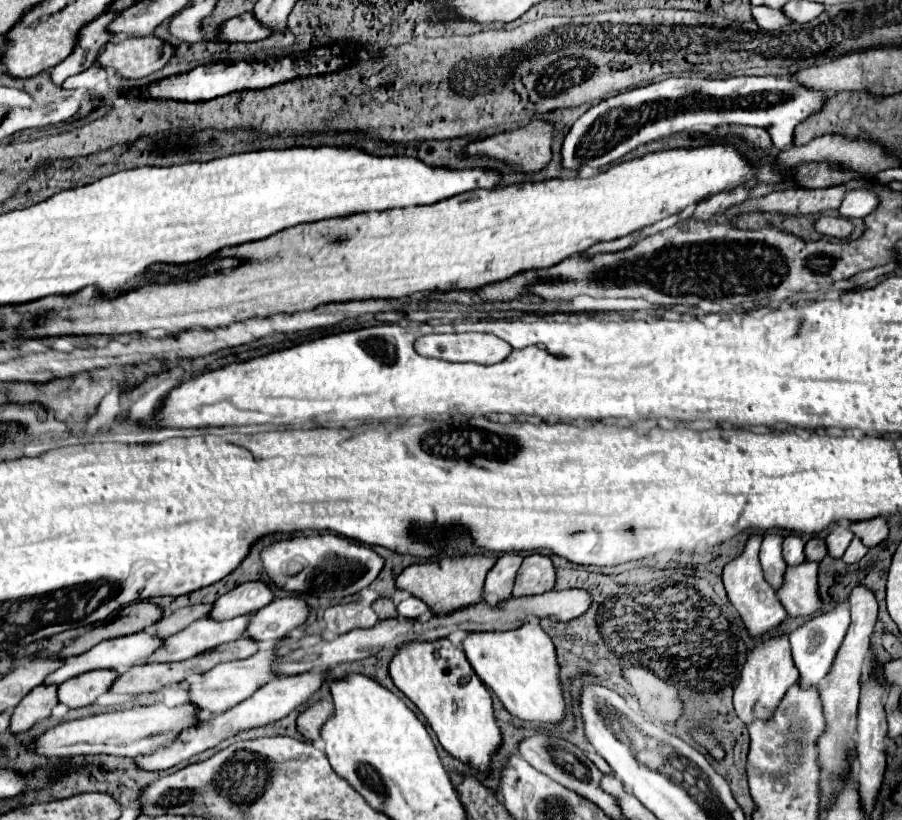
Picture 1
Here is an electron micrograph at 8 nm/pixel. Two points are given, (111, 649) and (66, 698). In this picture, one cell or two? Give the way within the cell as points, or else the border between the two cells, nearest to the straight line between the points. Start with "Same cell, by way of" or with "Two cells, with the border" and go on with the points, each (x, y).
Two cells, with the border (58, 685), (66, 680), (74, 679), (76, 676), (84, 674), (84, 672), (98, 671), (99, 669), (106, 668), (117, 669), (120, 672)

